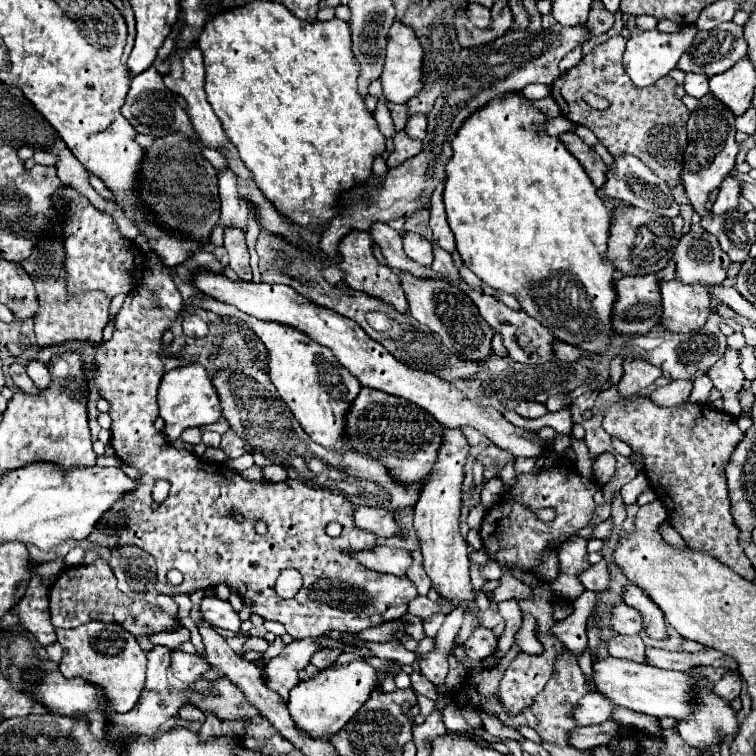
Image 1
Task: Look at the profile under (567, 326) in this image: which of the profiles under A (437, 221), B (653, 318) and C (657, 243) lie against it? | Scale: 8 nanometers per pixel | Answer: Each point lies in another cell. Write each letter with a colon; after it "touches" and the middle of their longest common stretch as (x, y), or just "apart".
A: touches (446, 216)
B: touches (613, 308)
C: touches (607, 243)

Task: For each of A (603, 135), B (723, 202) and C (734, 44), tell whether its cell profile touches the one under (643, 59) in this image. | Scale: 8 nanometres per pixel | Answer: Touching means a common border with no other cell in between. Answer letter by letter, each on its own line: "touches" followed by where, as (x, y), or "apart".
A: touches (629, 77)
B: apart
C: touches (685, 50)

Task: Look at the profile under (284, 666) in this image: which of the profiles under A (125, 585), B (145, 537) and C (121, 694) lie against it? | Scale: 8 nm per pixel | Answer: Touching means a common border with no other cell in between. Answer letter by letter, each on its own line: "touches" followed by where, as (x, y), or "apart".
A: apart
B: touches (309, 637)
C: apart

